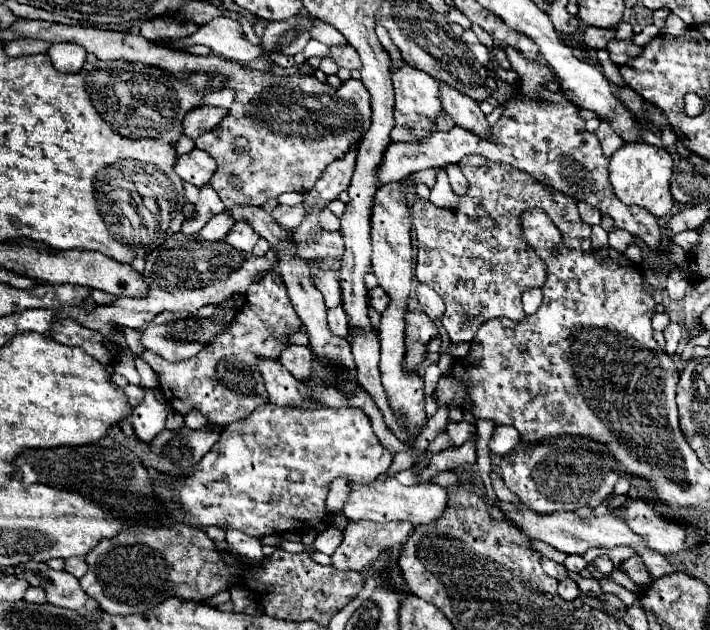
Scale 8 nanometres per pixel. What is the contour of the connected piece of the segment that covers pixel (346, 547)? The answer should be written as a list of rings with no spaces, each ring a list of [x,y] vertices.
[[[369,520],[352,521],[344,528],[344,542],[332,554],[338,570],[362,572],[366,564],[376,560],[382,552],[404,544],[412,534],[408,522],[378,523]]]

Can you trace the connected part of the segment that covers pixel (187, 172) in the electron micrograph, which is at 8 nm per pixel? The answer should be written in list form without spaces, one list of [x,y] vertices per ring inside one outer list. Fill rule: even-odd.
[[[194,148],[192,152],[176,158],[174,170],[182,180],[186,180],[194,186],[204,186],[212,178],[212,174],[216,170],[216,162],[206,152]]]

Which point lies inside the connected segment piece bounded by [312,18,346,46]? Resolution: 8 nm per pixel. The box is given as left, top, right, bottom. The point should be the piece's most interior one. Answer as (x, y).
(328, 35)

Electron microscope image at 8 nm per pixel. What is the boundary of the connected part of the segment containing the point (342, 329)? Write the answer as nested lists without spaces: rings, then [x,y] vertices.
[[[336,306],[336,308],[328,310],[328,324],[330,324],[332,334],[346,338],[346,334],[348,334],[348,316],[346,316],[342,306]]]

